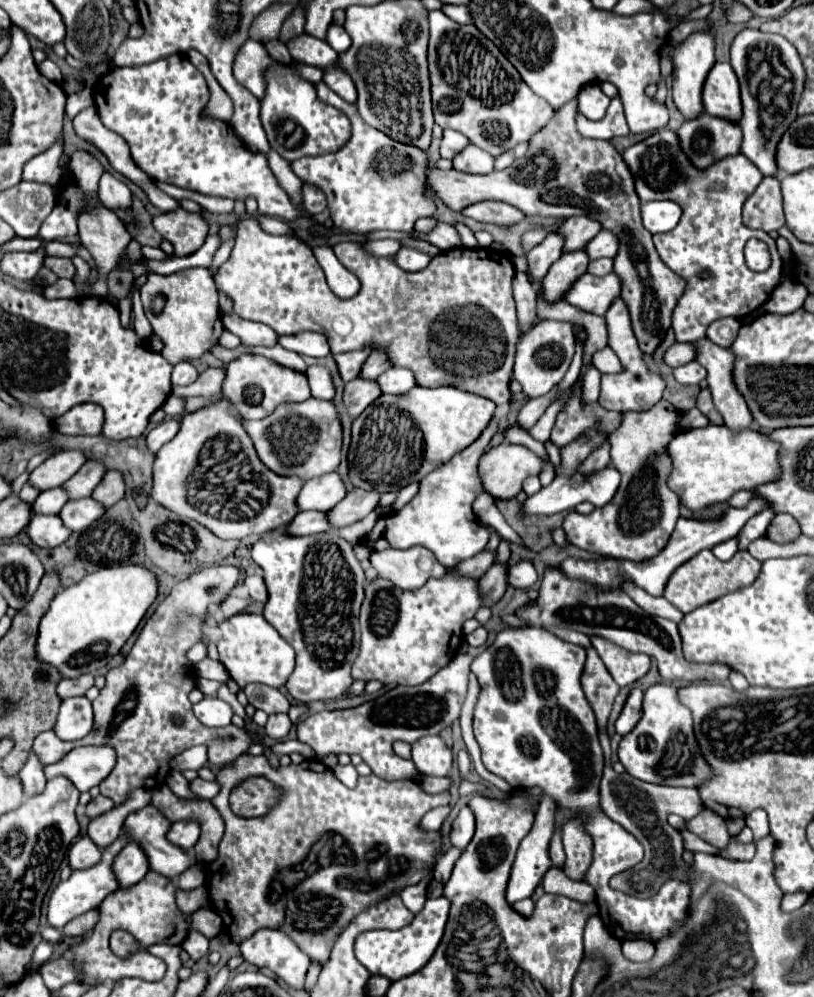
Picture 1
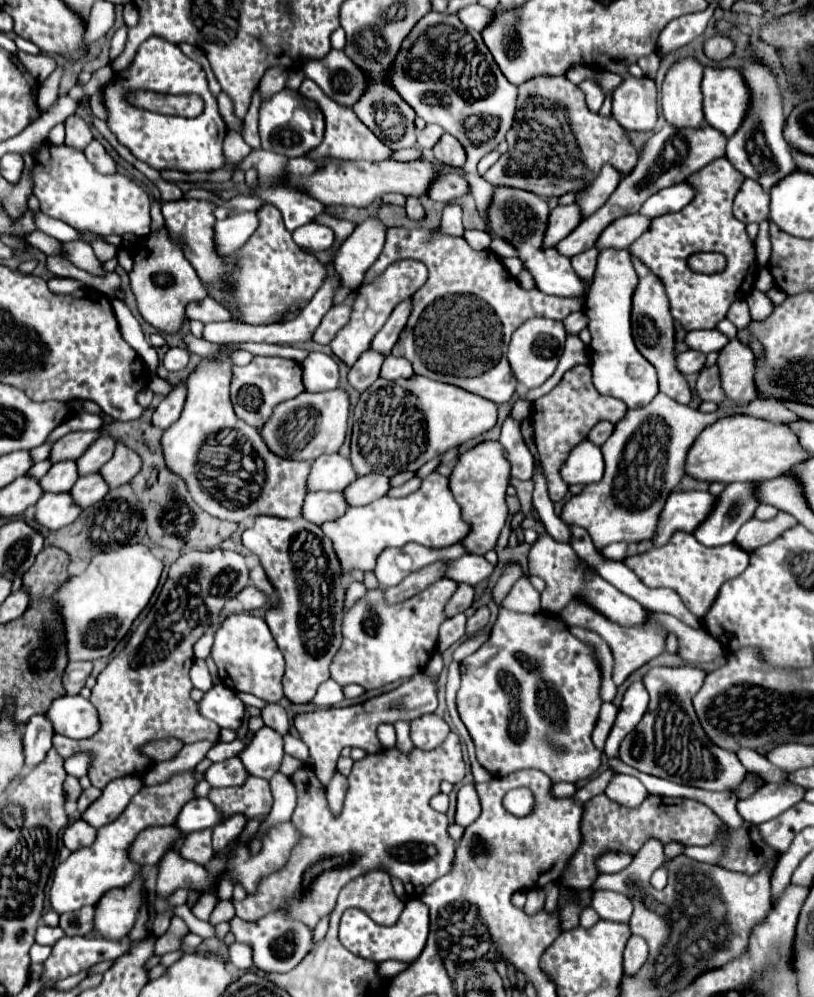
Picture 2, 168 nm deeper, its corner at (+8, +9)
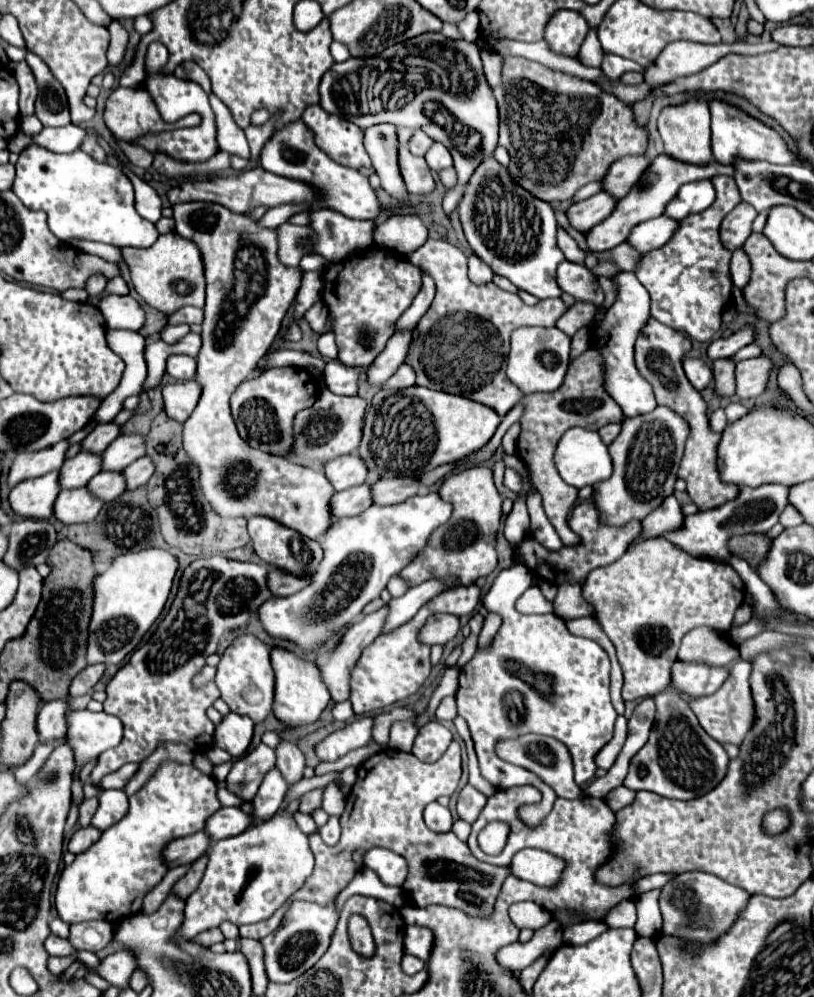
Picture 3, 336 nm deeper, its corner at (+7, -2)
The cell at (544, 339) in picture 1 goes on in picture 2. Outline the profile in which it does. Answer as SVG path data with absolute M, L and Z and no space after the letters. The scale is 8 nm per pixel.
M531 318L531 320L523 322L513 332L509 352L507 352L507 360L511 364L515 378L521 384L525 384L527 388L541 386L547 378L553 376L553 372L559 364L559 358L563 354L563 344L565 344L563 322L555 322L555 320L547 320L547 318Z

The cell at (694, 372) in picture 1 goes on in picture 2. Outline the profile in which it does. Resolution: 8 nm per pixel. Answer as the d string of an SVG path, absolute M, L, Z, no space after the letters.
M687 350L677 356L677 368L681 374L697 374L705 366L705 354L697 350Z

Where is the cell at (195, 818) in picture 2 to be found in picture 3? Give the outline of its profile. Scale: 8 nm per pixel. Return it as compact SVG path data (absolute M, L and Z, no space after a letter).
M222 807L206 821L204 831L212 841L220 841L242 833L246 827L250 827L250 821L252 819L238 807Z

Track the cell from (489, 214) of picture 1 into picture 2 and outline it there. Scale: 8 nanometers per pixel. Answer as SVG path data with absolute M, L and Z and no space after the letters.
M441 174L441 178L437 178L437 182L433 182L433 186L429 186L429 194L427 196L431 200L447 204L447 202L455 202L465 192L469 192L469 186L467 186L463 176Z

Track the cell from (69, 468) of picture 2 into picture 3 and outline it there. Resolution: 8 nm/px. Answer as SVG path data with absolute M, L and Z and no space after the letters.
M80 451L60 467L60 489L84 487L96 473L100 473L100 455Z

